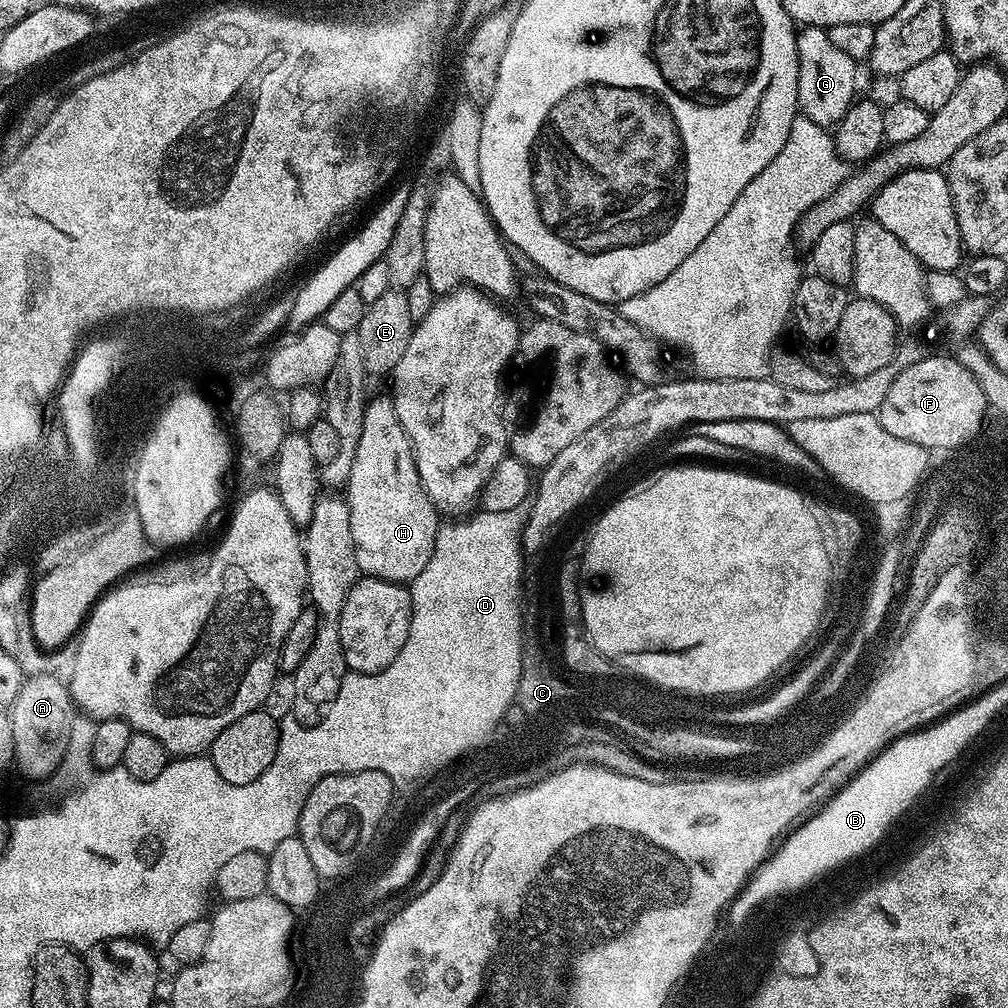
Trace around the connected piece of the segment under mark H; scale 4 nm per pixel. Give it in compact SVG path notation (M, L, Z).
M373 395L369 399L362 418L362 438L358 438L354 466L350 466L346 499L350 510L350 534L354 534L354 554L360 573L386 582L411 585L412 580L426 570L430 554L434 554L434 538L442 520L418 478L412 444L406 430L402 430L402 422L398 422L398 410L394 410L391 395Z

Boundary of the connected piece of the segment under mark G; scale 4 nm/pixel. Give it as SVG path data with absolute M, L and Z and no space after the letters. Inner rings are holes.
M801 27L796 33L798 50L798 102L799 115L818 122L823 128L831 129L839 124L846 110L857 99L856 68L858 61L850 58L830 42L826 28Z

